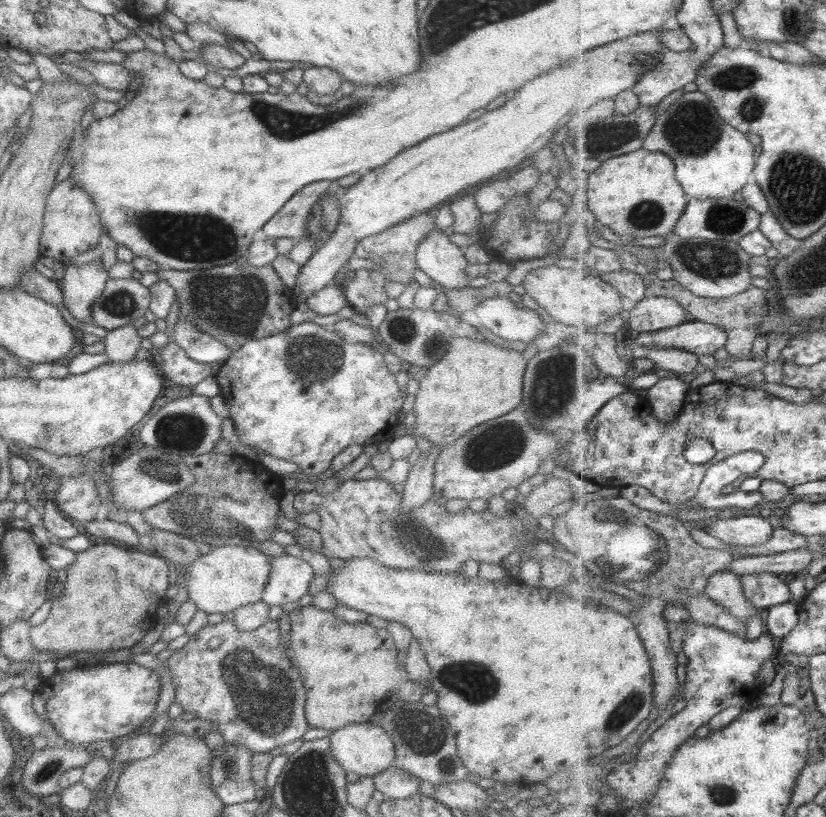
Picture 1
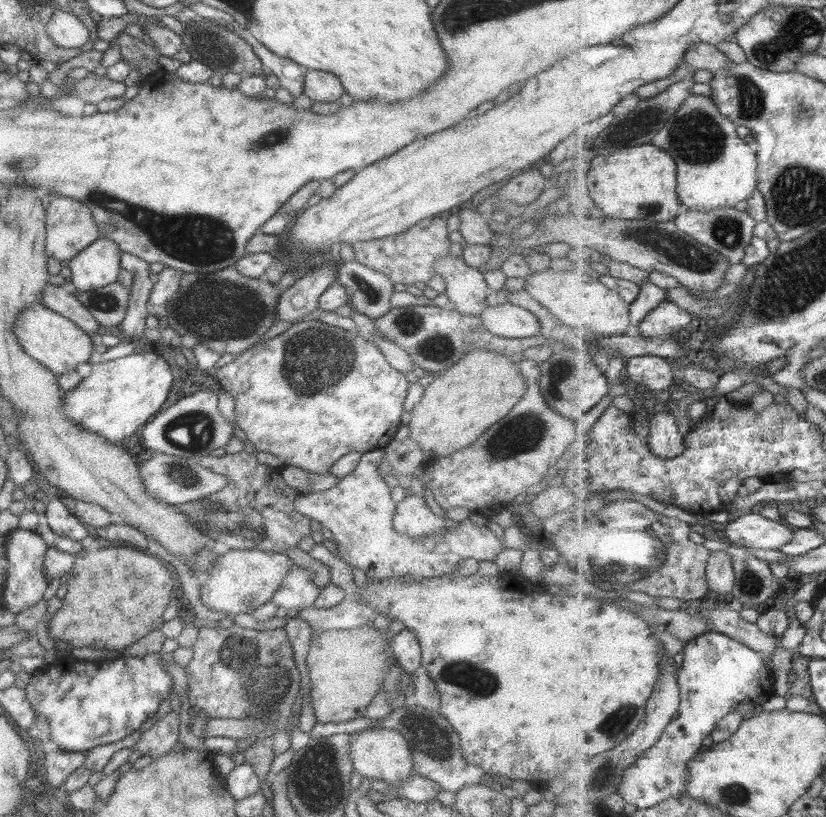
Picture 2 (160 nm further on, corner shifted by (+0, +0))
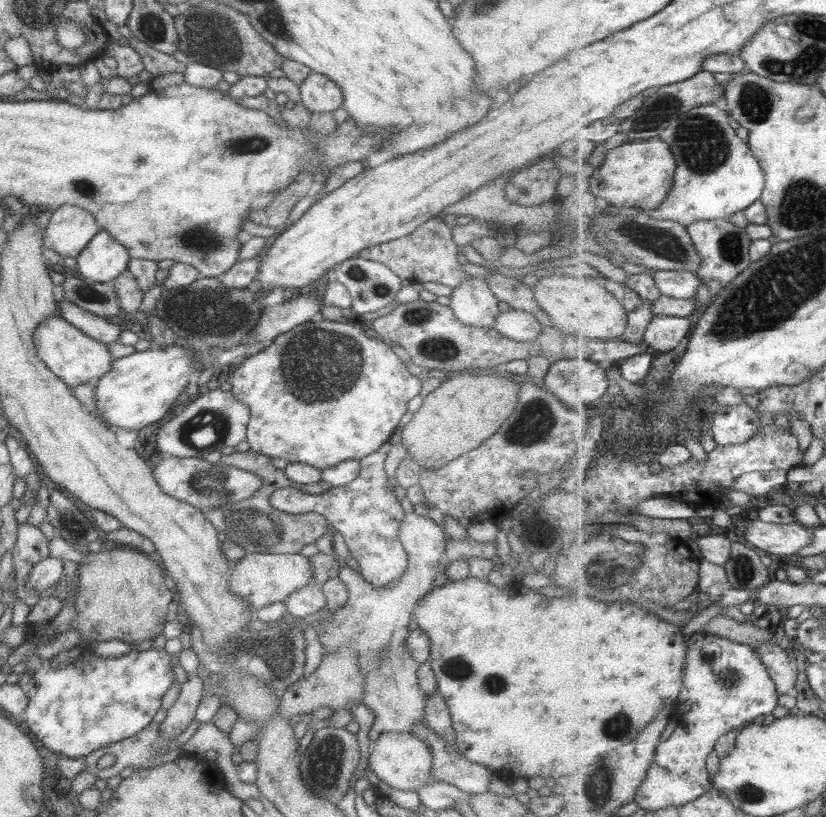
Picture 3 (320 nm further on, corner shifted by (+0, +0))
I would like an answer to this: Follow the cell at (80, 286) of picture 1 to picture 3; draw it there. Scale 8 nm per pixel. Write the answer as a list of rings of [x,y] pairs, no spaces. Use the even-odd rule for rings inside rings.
[[[97,231],[93,239],[76,257],[76,271],[81,280],[98,284],[110,283],[121,272],[126,270],[130,256],[121,244],[110,238],[105,231]]]

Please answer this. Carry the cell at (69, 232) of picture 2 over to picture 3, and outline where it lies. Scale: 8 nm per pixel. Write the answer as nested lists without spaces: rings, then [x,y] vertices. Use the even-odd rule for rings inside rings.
[[[62,205],[51,212],[47,227],[42,232],[42,247],[62,258],[75,258],[97,231],[95,220],[85,210]]]

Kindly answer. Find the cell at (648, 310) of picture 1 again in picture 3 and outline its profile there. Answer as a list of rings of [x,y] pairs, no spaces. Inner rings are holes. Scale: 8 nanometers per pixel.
[[[657,315],[649,323],[644,342],[649,350],[664,355],[671,355],[691,332],[691,320],[687,317]]]

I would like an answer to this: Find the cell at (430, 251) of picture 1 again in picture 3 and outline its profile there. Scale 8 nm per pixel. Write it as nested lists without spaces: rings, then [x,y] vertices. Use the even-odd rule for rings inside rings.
[[[468,276],[459,287],[451,290],[448,307],[465,326],[492,328],[500,313],[497,298],[487,289],[481,277]]]

